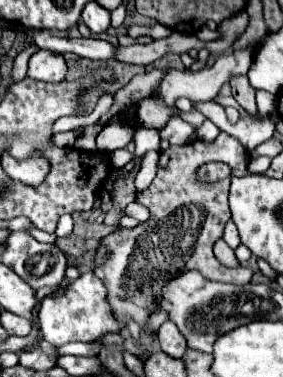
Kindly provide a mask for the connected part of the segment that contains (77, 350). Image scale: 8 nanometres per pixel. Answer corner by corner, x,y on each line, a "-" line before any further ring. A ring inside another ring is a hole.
68,343
58,349
58,355
84,355
94,357
98,353
98,347
94,343

